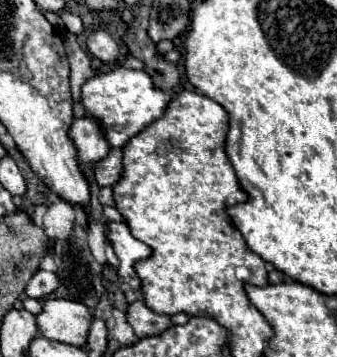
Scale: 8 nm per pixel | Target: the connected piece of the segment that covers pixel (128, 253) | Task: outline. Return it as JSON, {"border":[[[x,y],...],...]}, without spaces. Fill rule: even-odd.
{"border":[[[107,221],[107,239],[115,249],[115,255],[119,257],[121,265],[119,265],[119,277],[123,281],[127,281],[133,289],[139,289],[139,277],[135,275],[133,263],[139,259],[145,259],[151,255],[151,249],[137,241],[131,233],[129,227],[125,223],[115,223],[115,221]]]}

